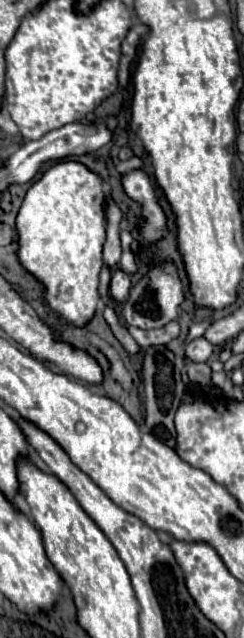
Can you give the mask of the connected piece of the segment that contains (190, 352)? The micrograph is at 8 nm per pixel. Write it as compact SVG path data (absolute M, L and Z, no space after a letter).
M198 337L198 339L194 339L192 343L186 345L184 357L186 357L188 361L194 361L194 363L206 363L208 357L212 355L212 351L214 351L214 347L212 347L206 339Z

